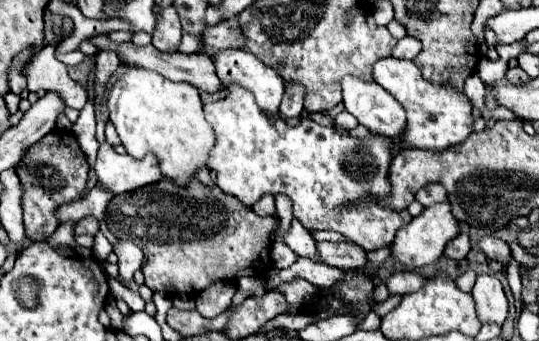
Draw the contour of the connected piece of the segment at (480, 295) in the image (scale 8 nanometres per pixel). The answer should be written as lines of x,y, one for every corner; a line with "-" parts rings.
491,273
479,275
473,287
473,299
477,305
477,317
481,323
503,325
507,319
507,297
499,279

